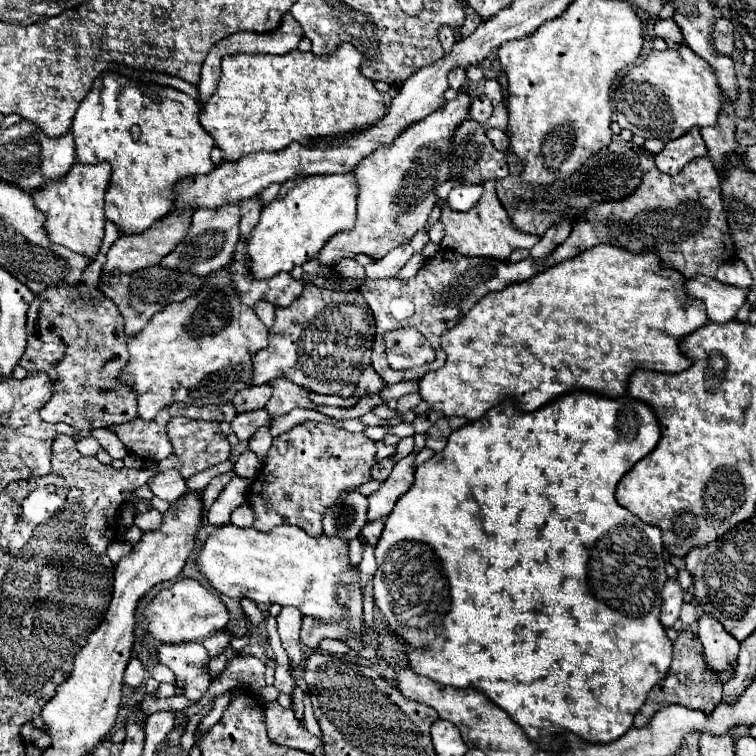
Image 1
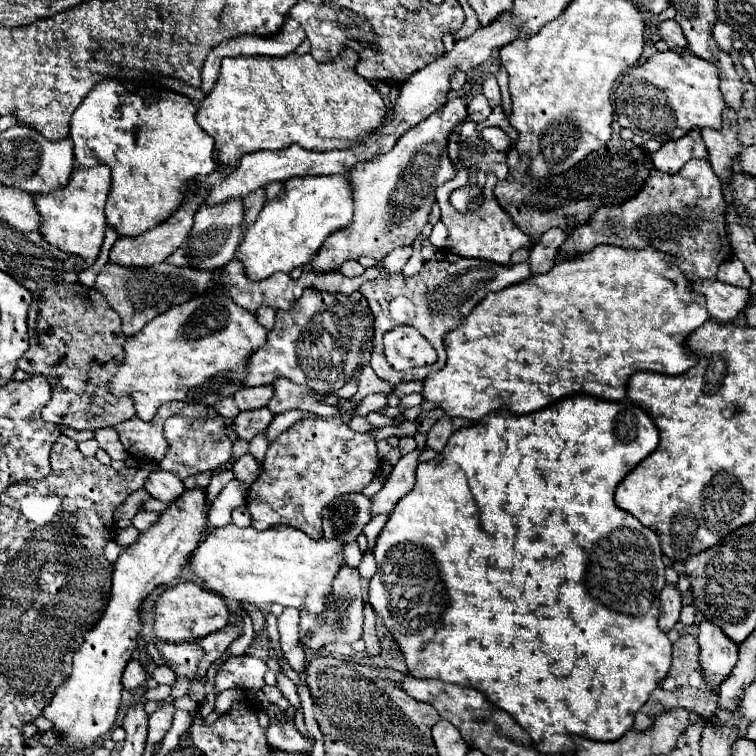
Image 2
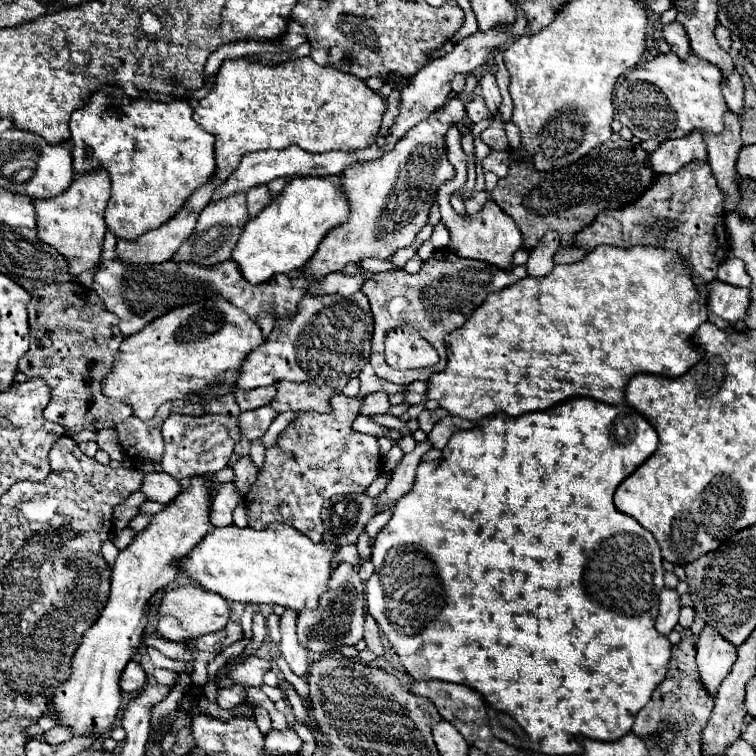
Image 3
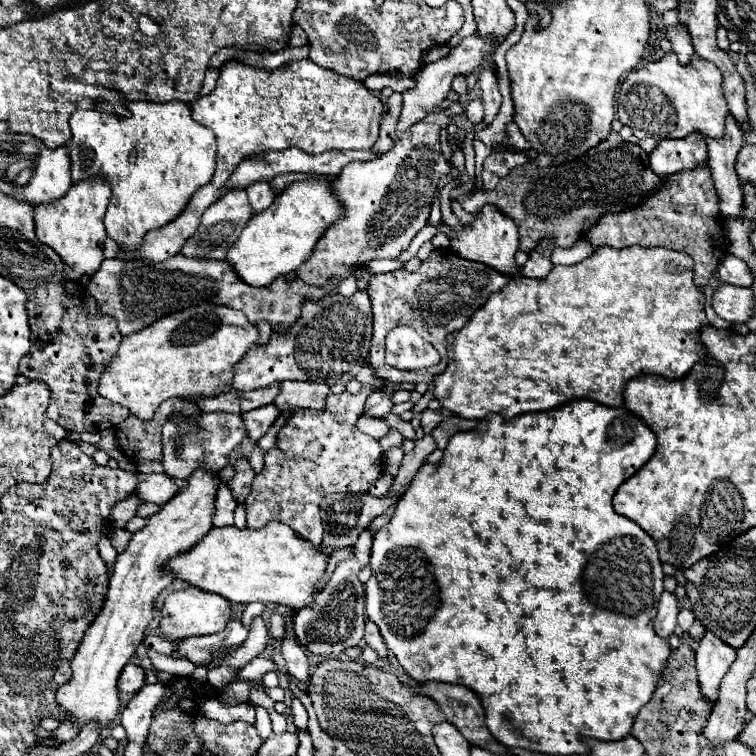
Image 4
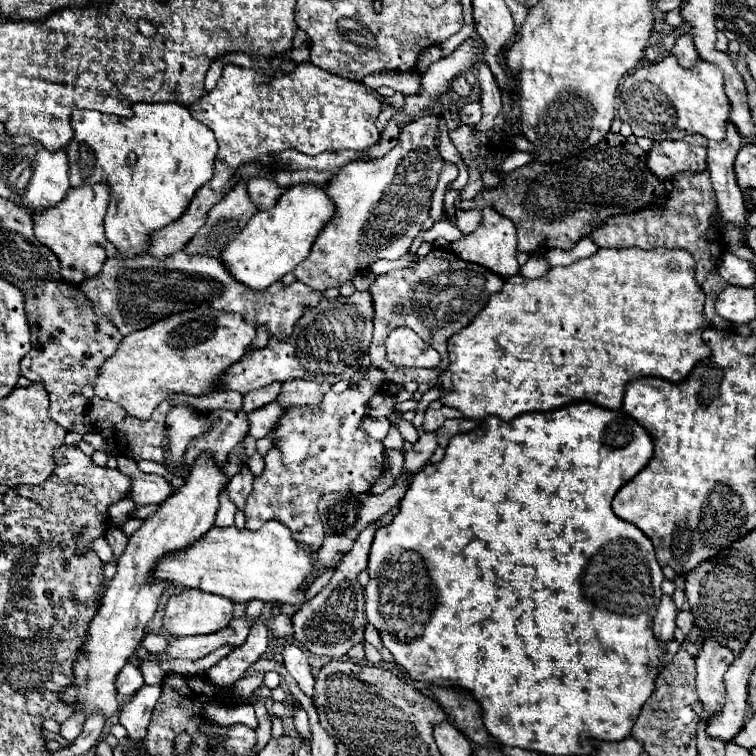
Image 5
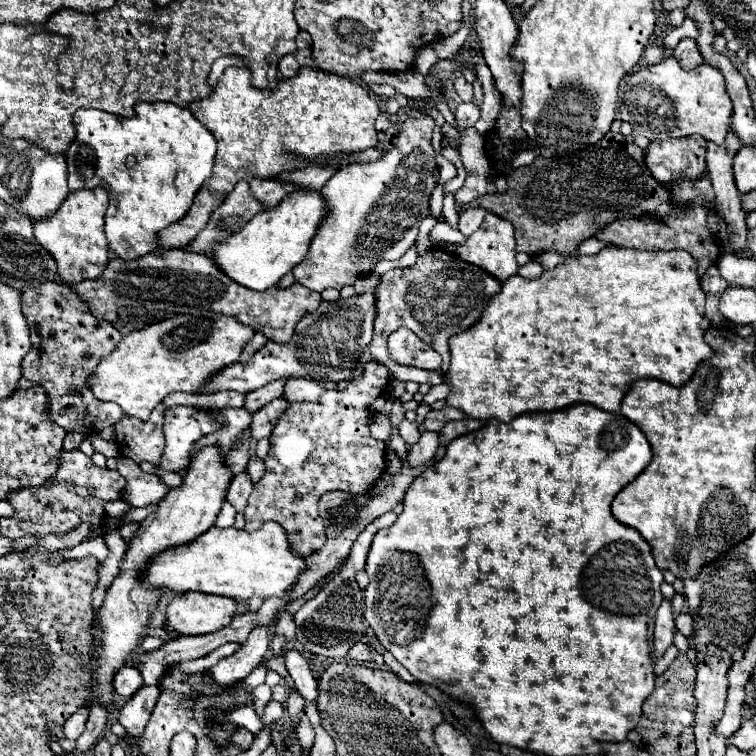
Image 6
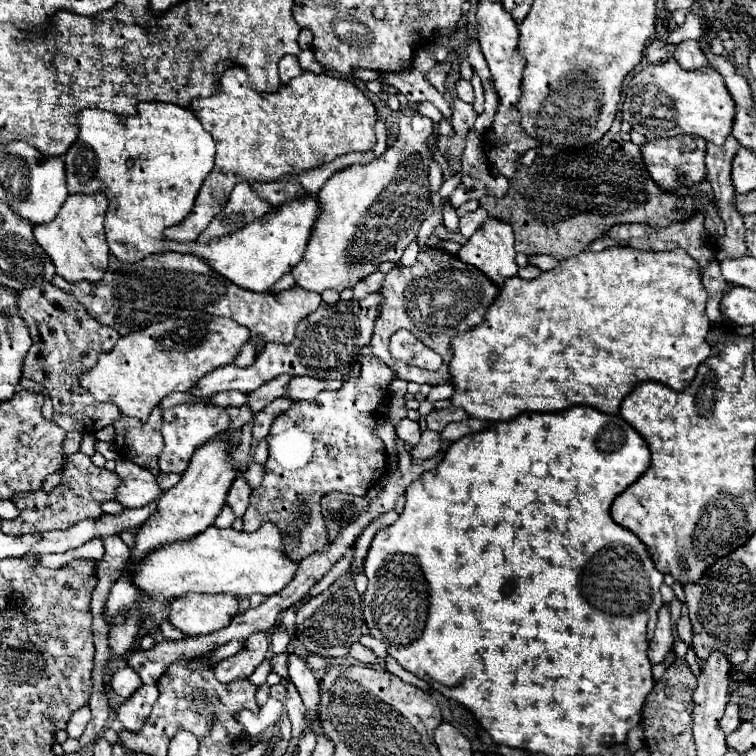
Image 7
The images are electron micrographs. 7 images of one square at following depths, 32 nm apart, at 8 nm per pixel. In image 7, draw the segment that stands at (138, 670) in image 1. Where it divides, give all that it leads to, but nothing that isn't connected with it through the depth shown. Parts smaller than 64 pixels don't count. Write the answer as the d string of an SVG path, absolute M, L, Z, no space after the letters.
M124 666L124 668L118 668L114 674L112 674L112 682L110 682L112 690L122 696L122 698L130 698L140 686L142 686L142 680L140 676L136 676L136 670Z

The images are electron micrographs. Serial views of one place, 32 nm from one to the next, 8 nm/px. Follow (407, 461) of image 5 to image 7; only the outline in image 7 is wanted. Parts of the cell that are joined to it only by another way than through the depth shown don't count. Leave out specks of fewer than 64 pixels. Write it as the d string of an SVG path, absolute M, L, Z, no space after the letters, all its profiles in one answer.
M426 430L426 432L422 432L420 442L412 448L412 458L414 460L428 460L434 454L438 454L438 448L440 448L440 434Z

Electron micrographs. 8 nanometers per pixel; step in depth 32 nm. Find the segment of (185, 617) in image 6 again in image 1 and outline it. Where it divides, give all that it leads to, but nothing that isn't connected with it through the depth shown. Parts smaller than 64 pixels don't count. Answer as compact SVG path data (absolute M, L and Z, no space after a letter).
M180 578L172 586L164 588L144 610L144 622L148 626L148 634L164 644L180 644L180 642L200 642L206 636L228 624L226 606L198 580Z

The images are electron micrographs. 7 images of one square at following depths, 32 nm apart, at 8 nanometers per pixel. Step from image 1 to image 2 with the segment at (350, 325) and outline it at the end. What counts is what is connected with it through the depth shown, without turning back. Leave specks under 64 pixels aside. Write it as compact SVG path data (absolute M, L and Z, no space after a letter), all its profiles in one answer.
M306 288L292 312L276 312L276 324L268 332L268 342L256 350L248 364L244 386L266 386L276 378L288 378L320 394L338 392L348 380L358 378L370 360L374 320L368 302L360 292L332 294Z

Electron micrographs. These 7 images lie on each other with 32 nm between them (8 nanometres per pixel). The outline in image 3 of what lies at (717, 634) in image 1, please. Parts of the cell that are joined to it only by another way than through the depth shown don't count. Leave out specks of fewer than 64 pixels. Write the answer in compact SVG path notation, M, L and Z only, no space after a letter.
M704 624L696 646L696 664L700 670L700 680L704 682L706 690L716 696L720 682L728 676L732 664L736 662L736 646L728 644L728 640L724 640L714 628L708 628L708 624Z

